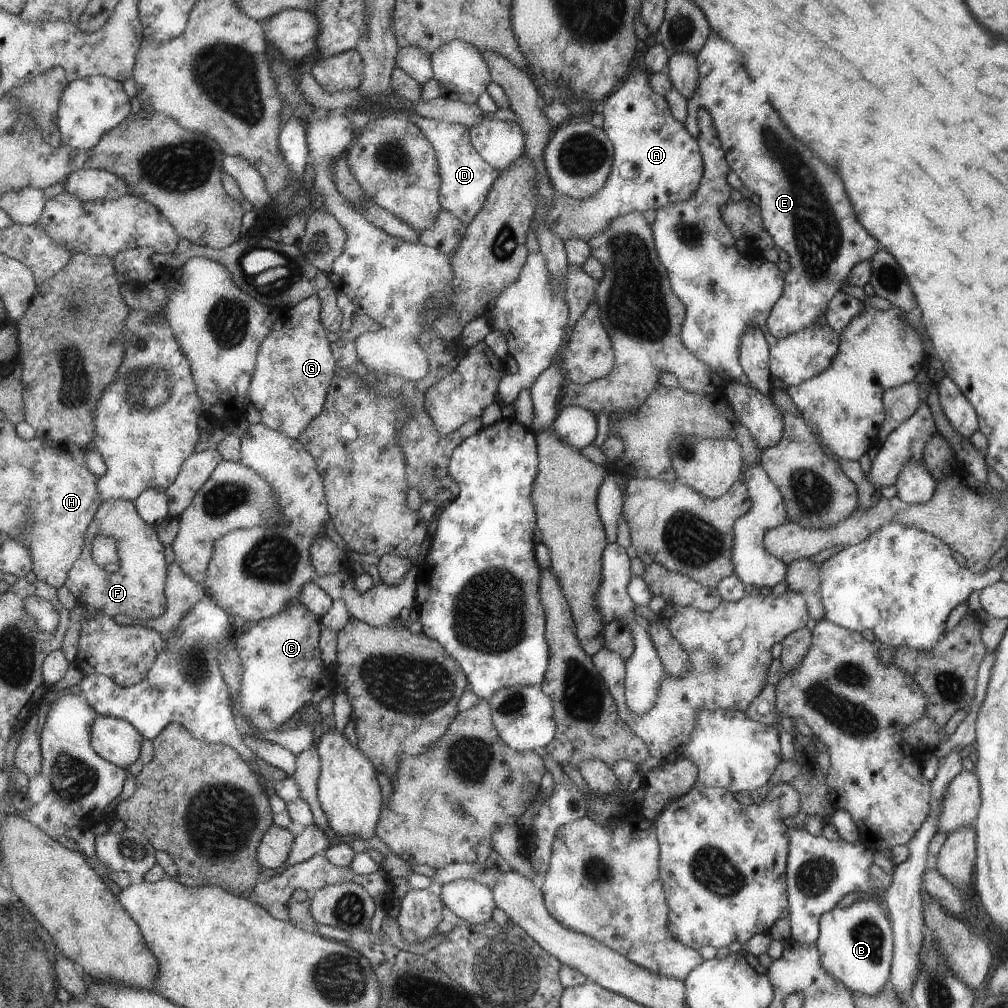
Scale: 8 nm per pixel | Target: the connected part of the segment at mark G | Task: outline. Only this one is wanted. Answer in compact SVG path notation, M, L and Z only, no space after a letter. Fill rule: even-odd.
M310 295L295 306L280 310L278 315L278 323L262 340L263 348L259 348L259 364L255 364L253 376L250 378L251 404L259 412L261 423L283 436L297 439L310 420L325 406L326 395L329 394L338 365L331 352L330 343L325 338L327 330L321 323L321 304L317 295Z

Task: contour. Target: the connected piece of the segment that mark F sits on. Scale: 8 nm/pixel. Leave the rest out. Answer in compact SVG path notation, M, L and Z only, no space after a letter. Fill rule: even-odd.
M109 499L94 516L94 522L86 534L86 546L71 569L65 585L83 607L87 606L109 616L126 614L131 618L153 620L163 616L167 610L167 579L165 544L159 540L156 526L141 518L134 501ZM101 535L118 540L120 569L117 572L107 572L95 562L92 551L94 540Z

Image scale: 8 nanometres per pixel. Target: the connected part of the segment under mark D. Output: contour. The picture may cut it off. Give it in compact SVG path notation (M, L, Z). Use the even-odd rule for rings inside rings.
M407 113L405 118L418 125L434 147L441 177L439 204L442 204L443 211L451 212L461 223L468 225L481 210L490 186L499 176L499 170L483 160L470 143L469 128L465 125L425 118L415 113Z

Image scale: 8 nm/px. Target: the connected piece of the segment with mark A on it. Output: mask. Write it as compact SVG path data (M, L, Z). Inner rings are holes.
M647 72L627 74L619 86L596 107L602 114L602 129L614 145L613 162L609 178L603 183L602 190L589 198L577 200L567 195L561 195L559 198L553 196L554 199L544 214L544 222L547 228L563 242L567 239L581 239L587 242L603 232L603 229L607 228L608 222L618 218L619 215L631 211L641 213L648 208L656 211L659 207L665 207L667 203L677 203L689 199L697 190L703 172L703 160L701 150L698 148L698 139L690 135L685 124L673 118L665 97L653 92L648 85L648 80Z

